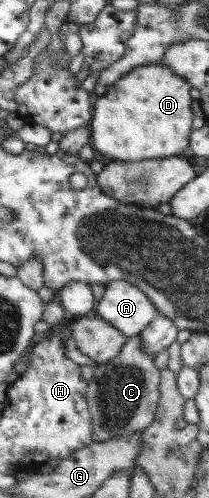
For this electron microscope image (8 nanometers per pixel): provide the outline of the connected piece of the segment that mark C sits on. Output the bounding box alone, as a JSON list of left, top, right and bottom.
[85,336,159,442]

